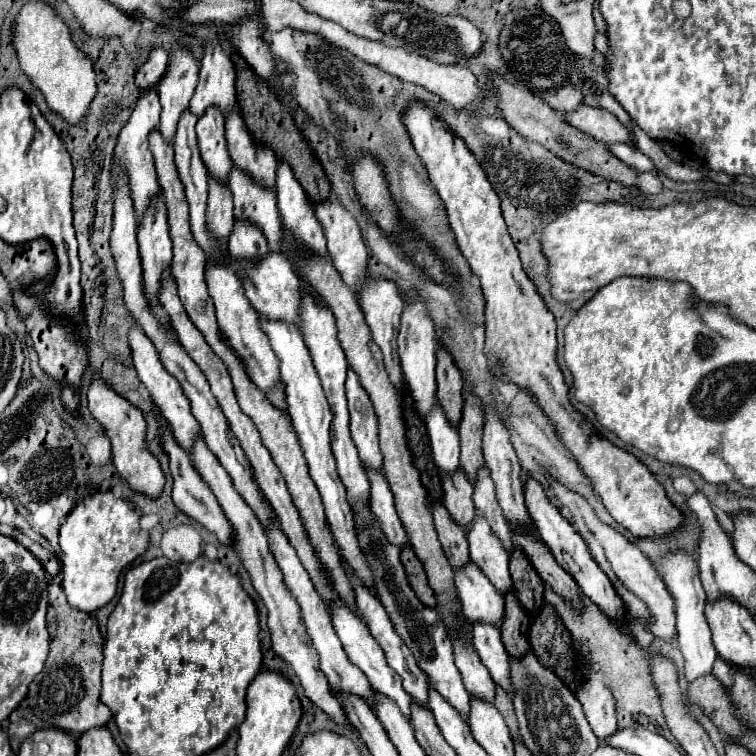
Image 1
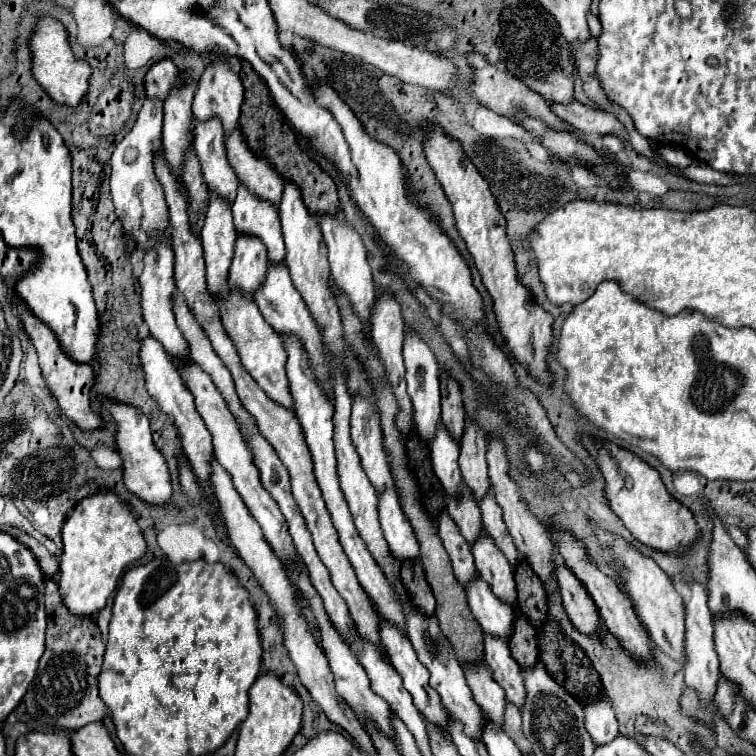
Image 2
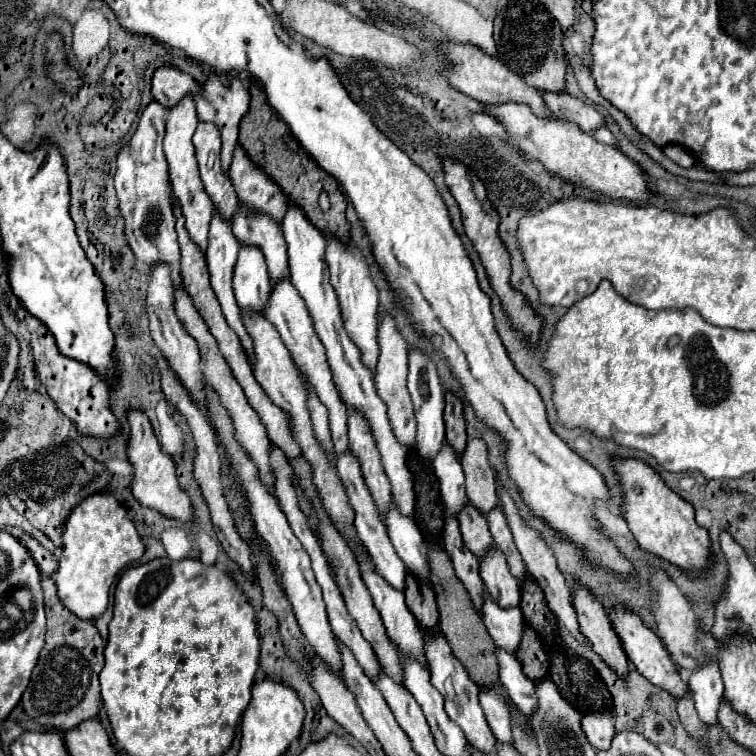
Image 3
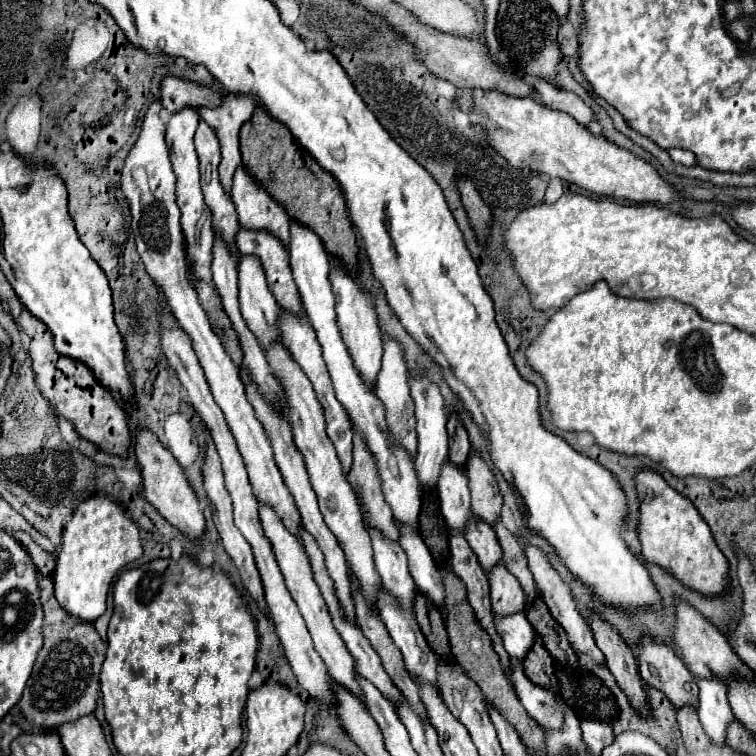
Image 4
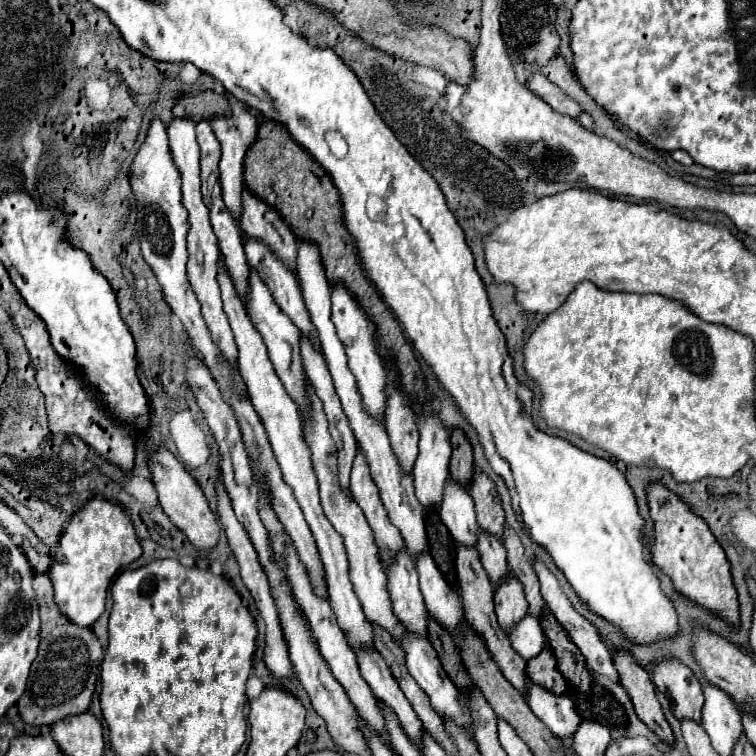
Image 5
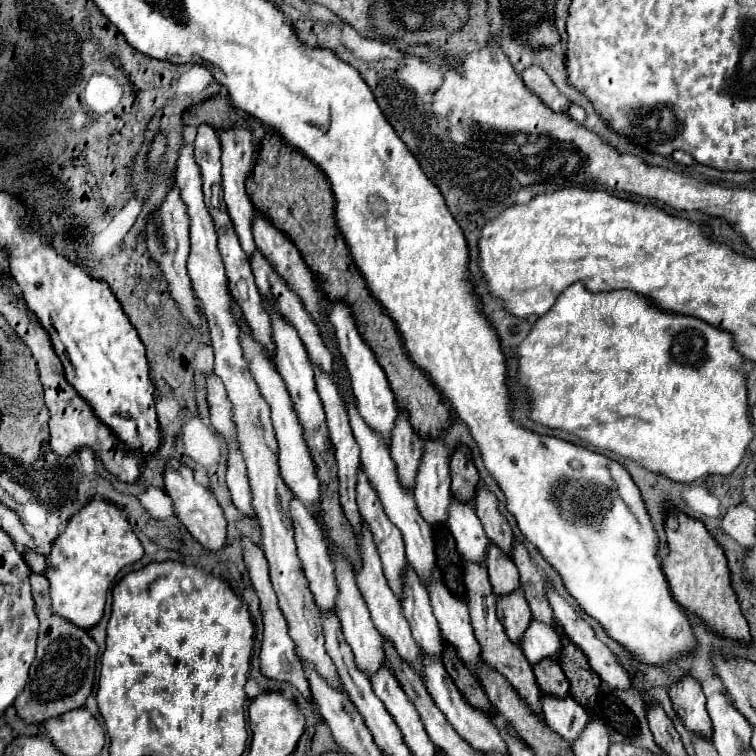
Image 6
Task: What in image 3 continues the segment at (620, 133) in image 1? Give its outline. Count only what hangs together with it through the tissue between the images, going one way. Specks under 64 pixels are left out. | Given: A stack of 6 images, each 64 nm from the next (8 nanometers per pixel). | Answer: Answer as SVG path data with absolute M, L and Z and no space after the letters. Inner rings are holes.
M544 92L544 102L548 106L548 110L552 112L552 116L560 116L562 120L574 120L574 124L578 128L584 128L584 132L592 134L594 130L598 130L604 124L604 116L590 104L570 96L570 94L552 94L552 92Z

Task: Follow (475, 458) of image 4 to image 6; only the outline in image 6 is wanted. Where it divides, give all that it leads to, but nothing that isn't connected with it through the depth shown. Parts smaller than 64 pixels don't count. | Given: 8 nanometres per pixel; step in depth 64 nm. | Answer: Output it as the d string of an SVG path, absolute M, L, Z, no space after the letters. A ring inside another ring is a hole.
M480 484L480 488L476 490L474 506L476 506L476 514L478 514L478 518L480 518L482 526L484 526L486 536L498 548L502 548L508 554L510 548L512 548L512 542L514 542L514 538L512 538L514 534L512 534L506 518L498 510L496 494L492 494L484 484Z

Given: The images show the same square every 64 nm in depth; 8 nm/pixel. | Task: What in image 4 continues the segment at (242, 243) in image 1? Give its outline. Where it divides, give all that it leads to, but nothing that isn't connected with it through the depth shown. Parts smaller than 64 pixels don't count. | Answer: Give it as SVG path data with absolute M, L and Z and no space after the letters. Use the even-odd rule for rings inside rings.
M240 256L238 300L244 322L256 334L260 346L266 348L272 340L280 340L280 332L276 328L280 308L264 280L264 268L260 268L260 260L254 256Z

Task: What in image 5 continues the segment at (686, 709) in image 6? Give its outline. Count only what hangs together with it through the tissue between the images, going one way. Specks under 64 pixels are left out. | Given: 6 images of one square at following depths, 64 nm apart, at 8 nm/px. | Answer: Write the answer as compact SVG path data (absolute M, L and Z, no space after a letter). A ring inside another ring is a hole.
M676 658L656 660L654 668L650 668L650 680L658 692L668 696L672 712L678 718L692 718L700 722L704 704L702 686L688 666L684 666Z

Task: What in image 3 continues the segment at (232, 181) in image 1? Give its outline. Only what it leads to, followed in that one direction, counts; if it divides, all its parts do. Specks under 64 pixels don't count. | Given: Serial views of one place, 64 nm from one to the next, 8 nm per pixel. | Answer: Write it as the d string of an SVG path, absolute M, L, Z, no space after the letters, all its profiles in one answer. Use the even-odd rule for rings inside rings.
M236 210L232 230L240 244L256 244L262 248L272 282L288 276L286 242L276 220L268 220L268 216L248 216L248 212Z

